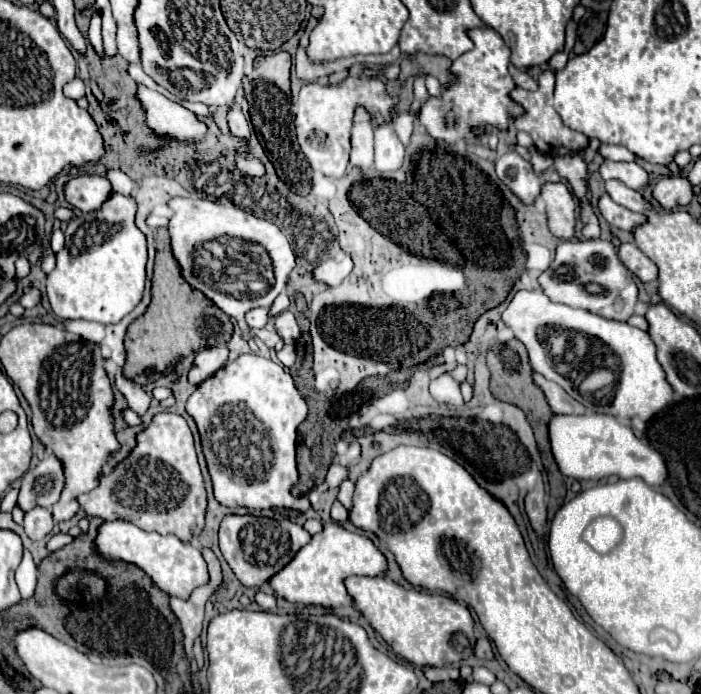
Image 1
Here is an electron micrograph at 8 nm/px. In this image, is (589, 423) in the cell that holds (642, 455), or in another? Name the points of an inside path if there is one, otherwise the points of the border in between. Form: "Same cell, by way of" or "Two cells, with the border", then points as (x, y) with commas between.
Same cell, by way of (609, 422)

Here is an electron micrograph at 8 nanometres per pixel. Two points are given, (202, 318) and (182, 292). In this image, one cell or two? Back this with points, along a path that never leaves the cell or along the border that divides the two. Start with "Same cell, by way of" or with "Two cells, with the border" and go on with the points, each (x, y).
Same cell, by way of (187, 309)

